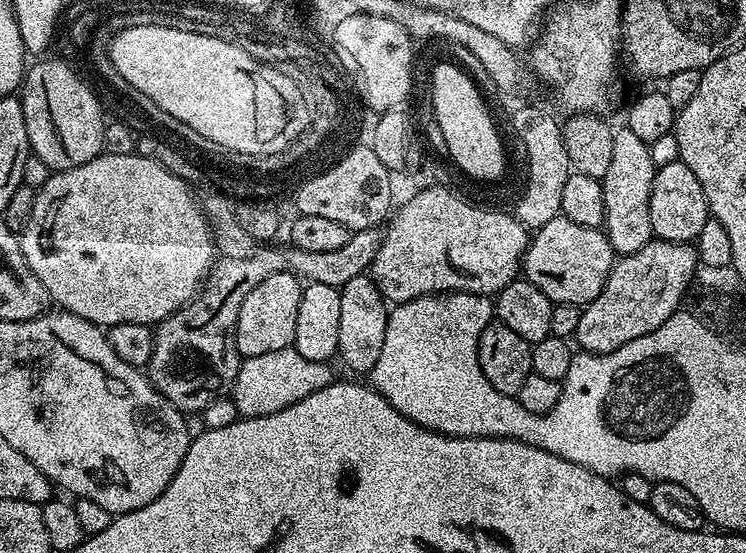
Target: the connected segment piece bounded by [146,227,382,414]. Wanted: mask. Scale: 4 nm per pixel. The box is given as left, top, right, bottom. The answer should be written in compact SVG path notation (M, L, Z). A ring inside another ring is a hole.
M375 227L367 228L361 232L353 232L352 240L346 242L346 246L341 246L338 250L330 250L323 254L298 250L291 244L285 244L285 246L268 244L246 258L230 258L225 255L219 257L212 265L212 269L204 281L200 292L197 293L196 298L155 325L154 346L152 347L150 362L146 369L148 381L179 412L191 414L191 412L200 412L203 408L210 407L215 402L216 396L222 395L223 392L224 395L231 393L234 382L236 381L236 375L240 369L242 359L236 349L238 312L241 310L242 302L245 301L246 294L254 286L274 273L290 272L304 279L307 283L334 286L340 289L342 286L346 286L346 282L350 282L350 278L363 276L371 269L372 262L378 254L378 246L380 245L381 239L381 229Z

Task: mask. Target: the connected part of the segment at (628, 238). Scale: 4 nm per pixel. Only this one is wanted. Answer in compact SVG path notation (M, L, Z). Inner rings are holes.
M620 126L613 131L614 146L610 157L610 166L606 170L602 181L604 186L604 197L606 198L606 218L604 219L603 231L606 233L613 253L617 257L634 254L634 250L642 250L654 239L652 227L650 226L650 190L654 186L654 174L657 166L650 159L648 144L642 142L642 138L635 136L626 126Z

